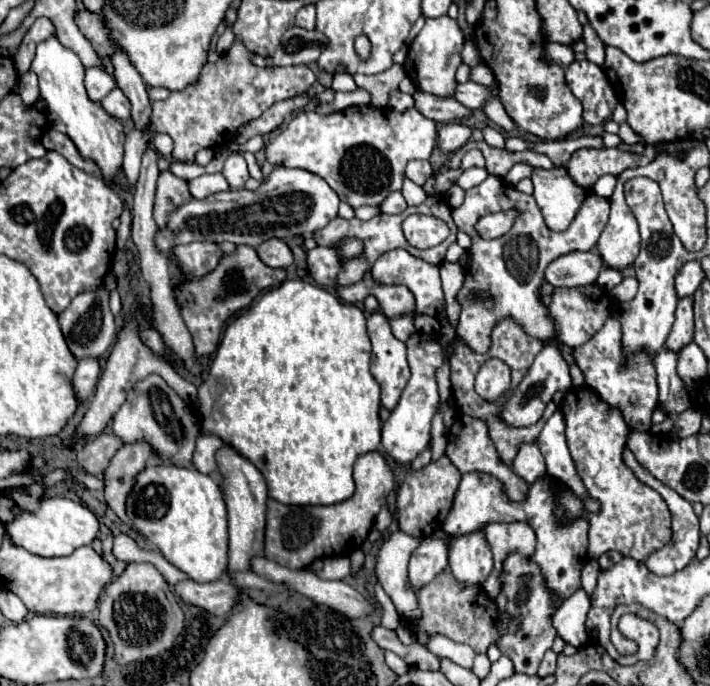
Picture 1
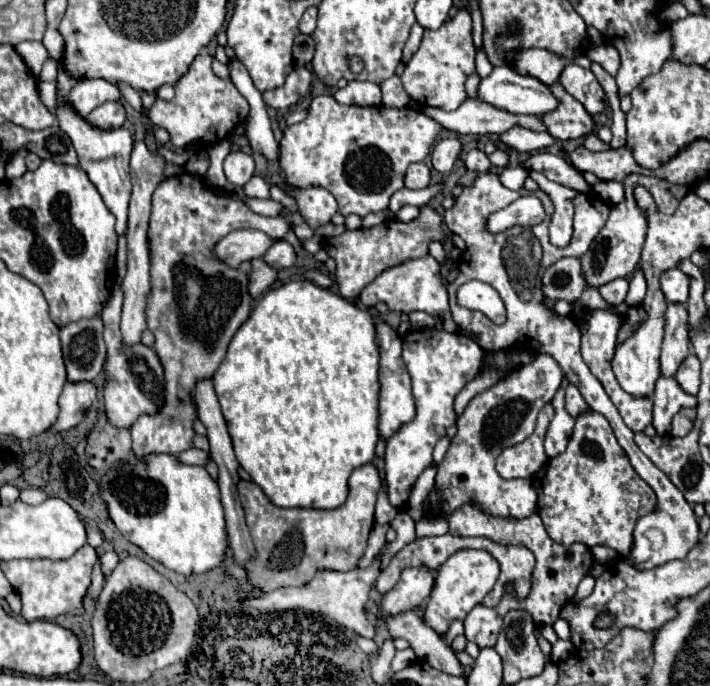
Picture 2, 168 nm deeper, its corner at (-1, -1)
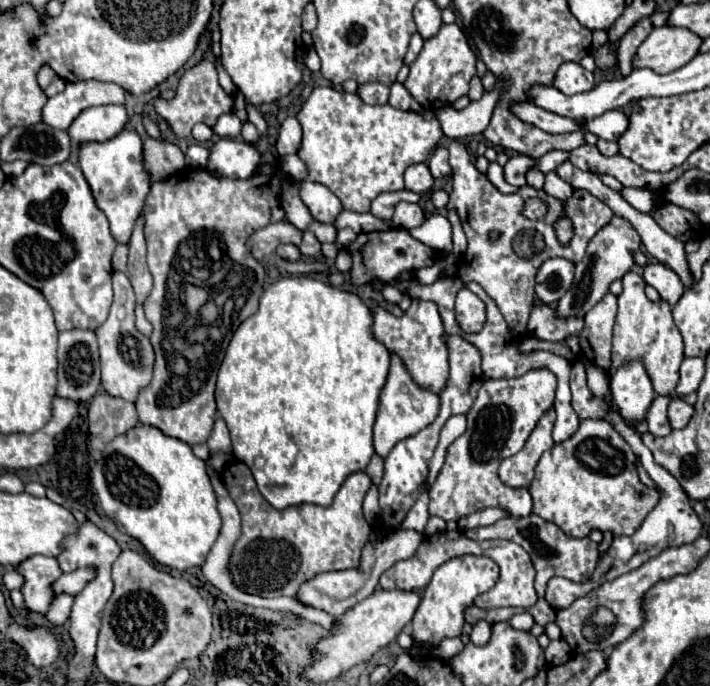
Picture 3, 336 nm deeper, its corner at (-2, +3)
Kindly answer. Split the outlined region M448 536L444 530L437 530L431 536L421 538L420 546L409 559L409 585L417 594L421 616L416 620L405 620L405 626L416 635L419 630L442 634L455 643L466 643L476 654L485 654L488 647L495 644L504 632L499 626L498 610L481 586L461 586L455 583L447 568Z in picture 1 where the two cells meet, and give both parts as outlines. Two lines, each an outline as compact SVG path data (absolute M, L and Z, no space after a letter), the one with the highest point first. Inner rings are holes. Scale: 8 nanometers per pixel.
M437 530L431 536L421 538L421 543L408 562L410 588L418 592L441 573L448 565L448 536L444 530Z
M443 569L431 583L416 592L421 616L416 620L405 620L405 626L417 635L419 630L442 634L455 643L466 643L476 654L485 654L490 645L503 634L499 626L498 610L494 601L486 597L481 586L461 586L455 583L450 570Z

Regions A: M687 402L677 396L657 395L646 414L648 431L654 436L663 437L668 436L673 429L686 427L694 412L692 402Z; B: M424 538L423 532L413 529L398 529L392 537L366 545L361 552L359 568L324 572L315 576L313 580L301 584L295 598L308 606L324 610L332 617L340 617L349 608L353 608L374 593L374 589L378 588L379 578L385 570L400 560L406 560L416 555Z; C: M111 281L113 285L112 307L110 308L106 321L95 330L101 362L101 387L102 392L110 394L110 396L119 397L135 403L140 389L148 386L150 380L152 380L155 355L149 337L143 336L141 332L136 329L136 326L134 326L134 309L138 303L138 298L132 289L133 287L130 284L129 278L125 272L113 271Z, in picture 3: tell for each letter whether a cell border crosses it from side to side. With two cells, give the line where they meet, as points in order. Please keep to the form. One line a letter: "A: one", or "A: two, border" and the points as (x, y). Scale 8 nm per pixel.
A: two, border (672, 396), (667, 403), (666, 414), (667, 420), (673, 428)
B: one
C: one

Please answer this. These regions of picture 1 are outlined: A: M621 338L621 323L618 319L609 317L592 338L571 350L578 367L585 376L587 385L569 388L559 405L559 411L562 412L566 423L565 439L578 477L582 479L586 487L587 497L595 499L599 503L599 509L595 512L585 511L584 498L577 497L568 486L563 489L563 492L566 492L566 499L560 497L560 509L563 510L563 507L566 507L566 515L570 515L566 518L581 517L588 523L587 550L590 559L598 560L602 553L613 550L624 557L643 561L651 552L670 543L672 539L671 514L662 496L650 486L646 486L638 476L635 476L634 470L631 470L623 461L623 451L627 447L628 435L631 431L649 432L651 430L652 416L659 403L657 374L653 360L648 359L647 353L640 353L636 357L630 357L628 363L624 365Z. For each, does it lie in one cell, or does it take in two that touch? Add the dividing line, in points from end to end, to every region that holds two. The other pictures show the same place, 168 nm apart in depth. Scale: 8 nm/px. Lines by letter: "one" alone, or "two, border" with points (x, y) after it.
A: two, border (587, 383), (619, 412), (631, 430)

